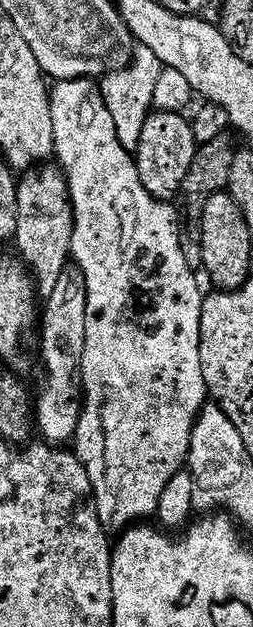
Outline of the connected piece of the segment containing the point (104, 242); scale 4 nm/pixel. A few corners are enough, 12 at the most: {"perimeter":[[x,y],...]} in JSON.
{"perimeter":[[163,62],[50,87],[84,273],[73,452],[118,536],[209,402],[205,290],[129,153]]}

